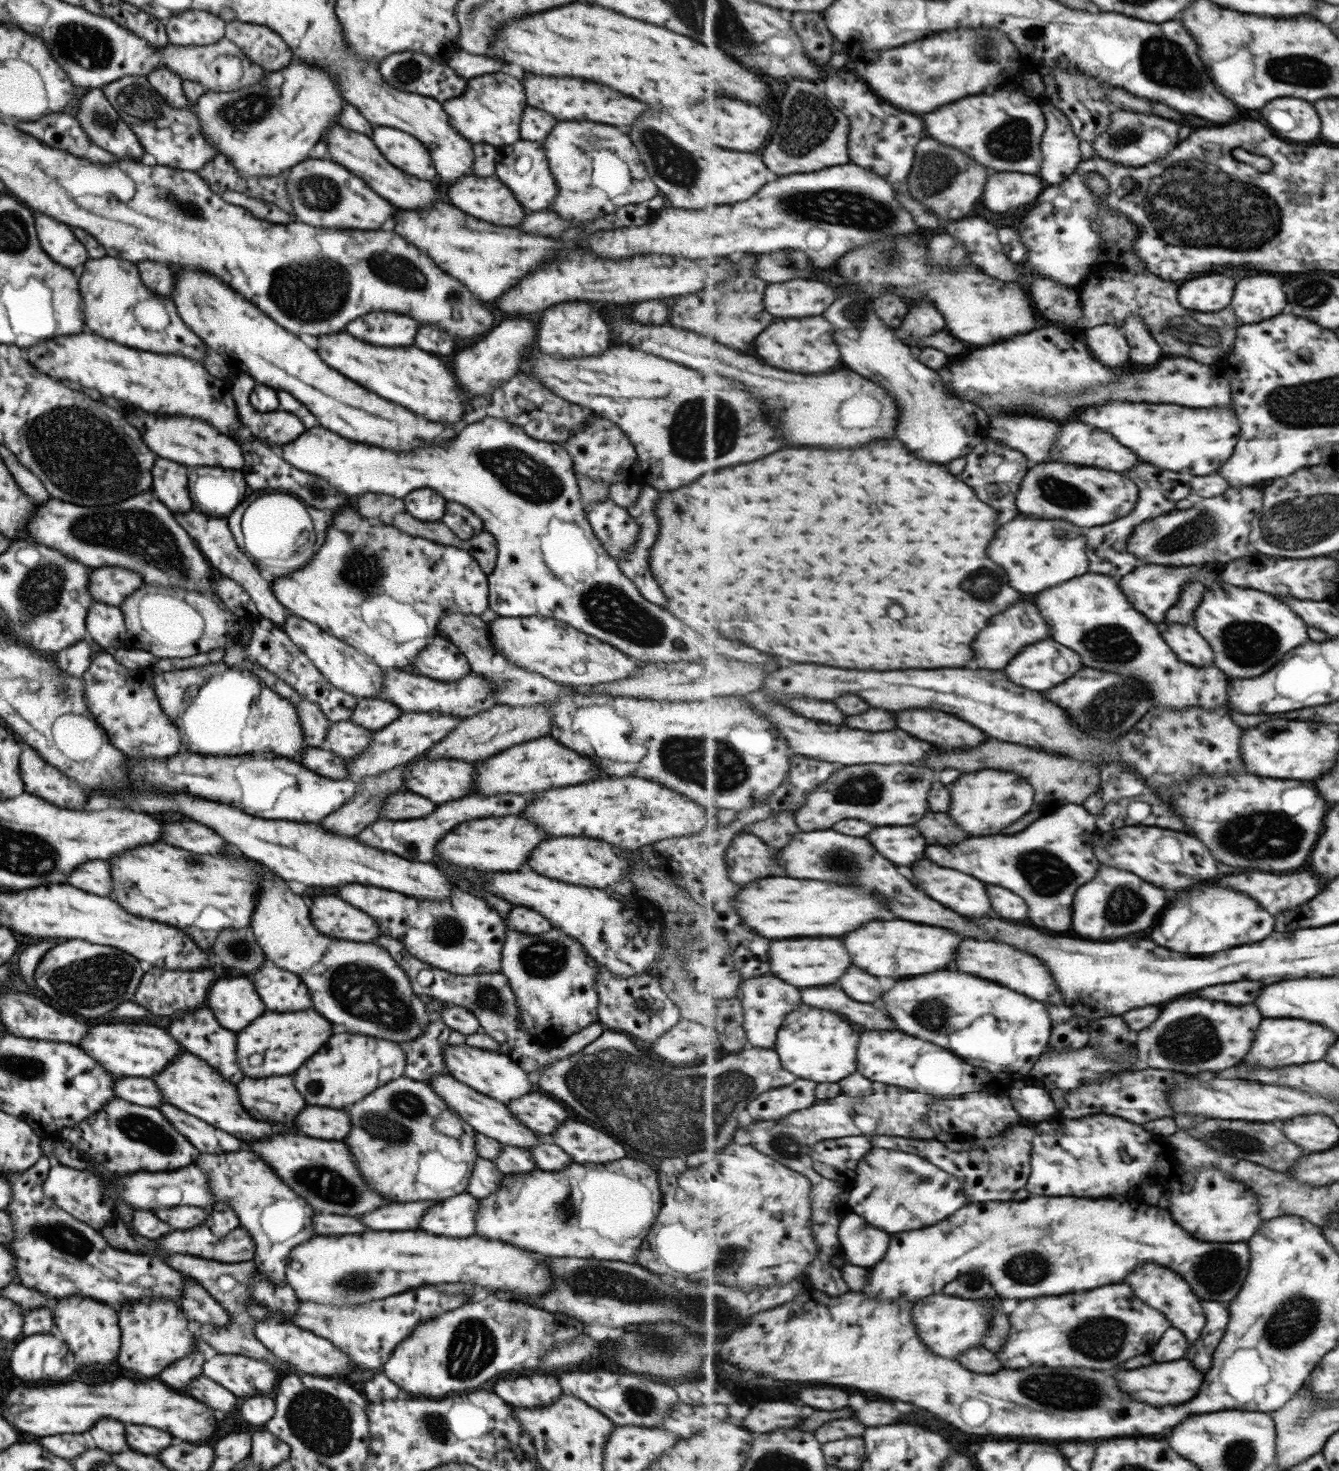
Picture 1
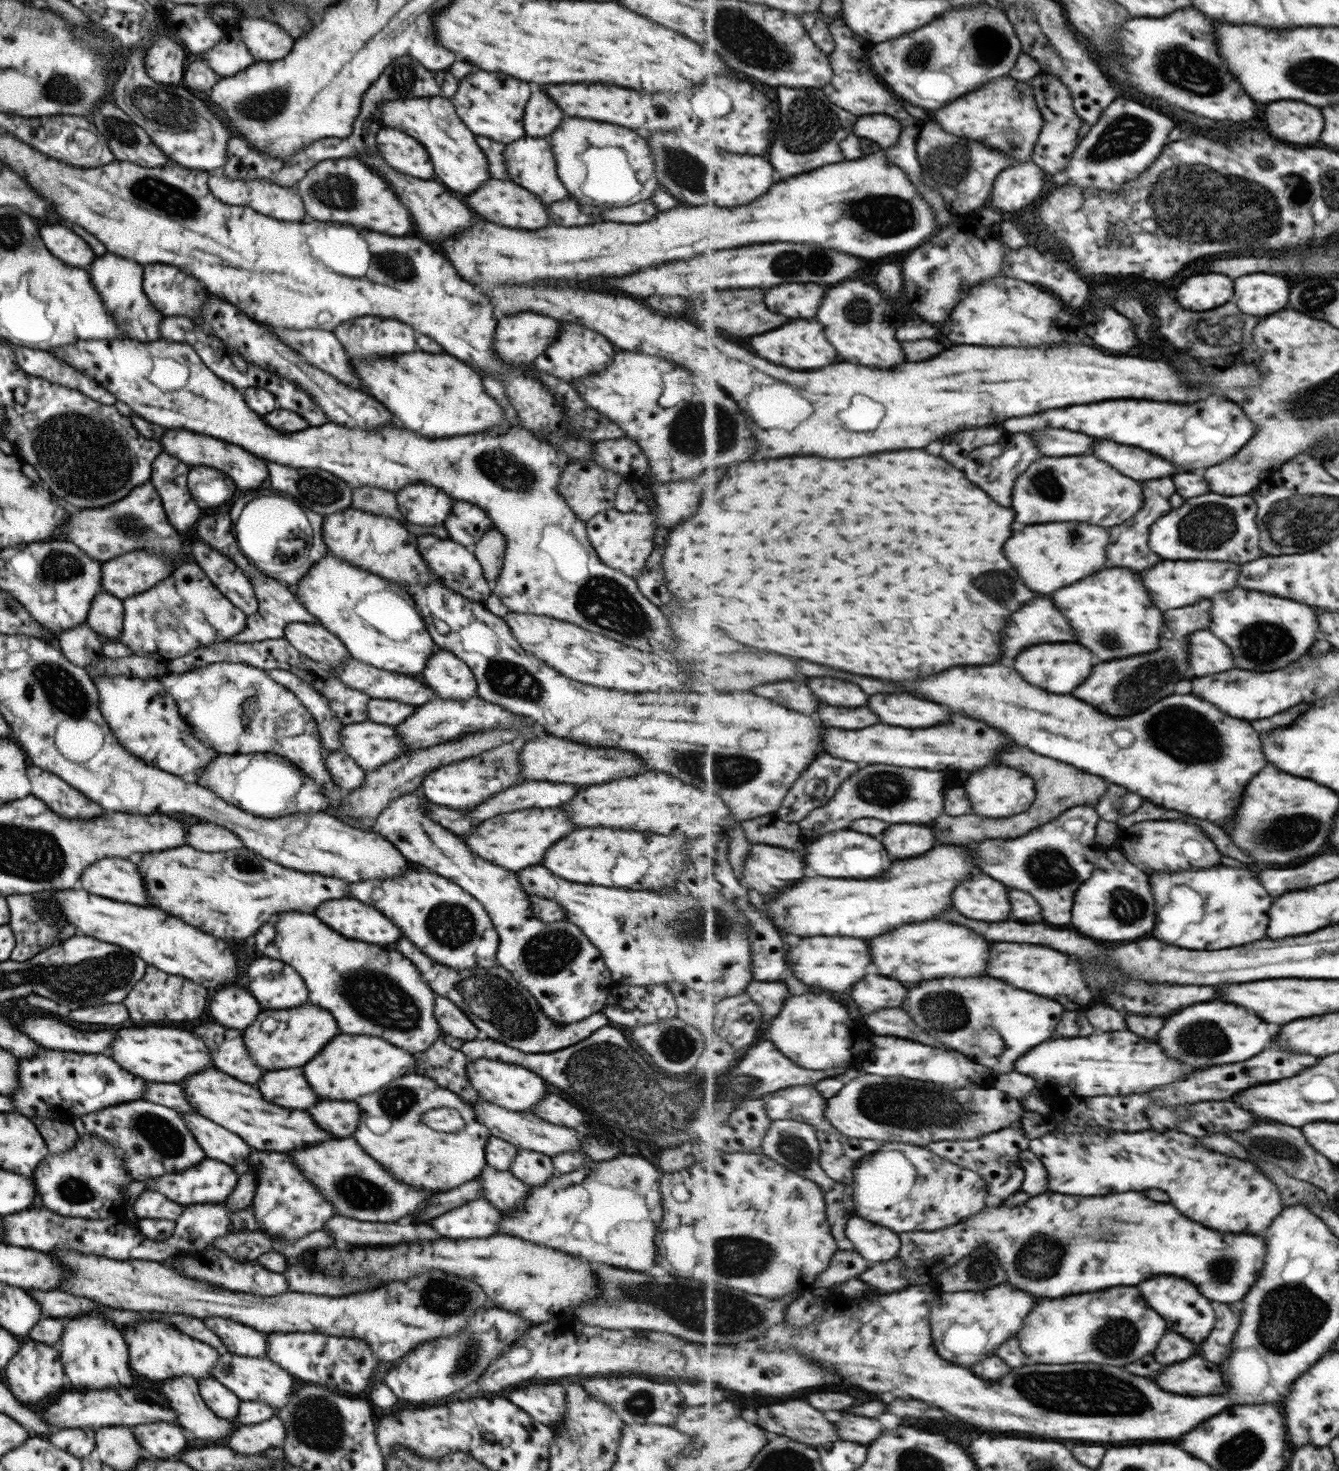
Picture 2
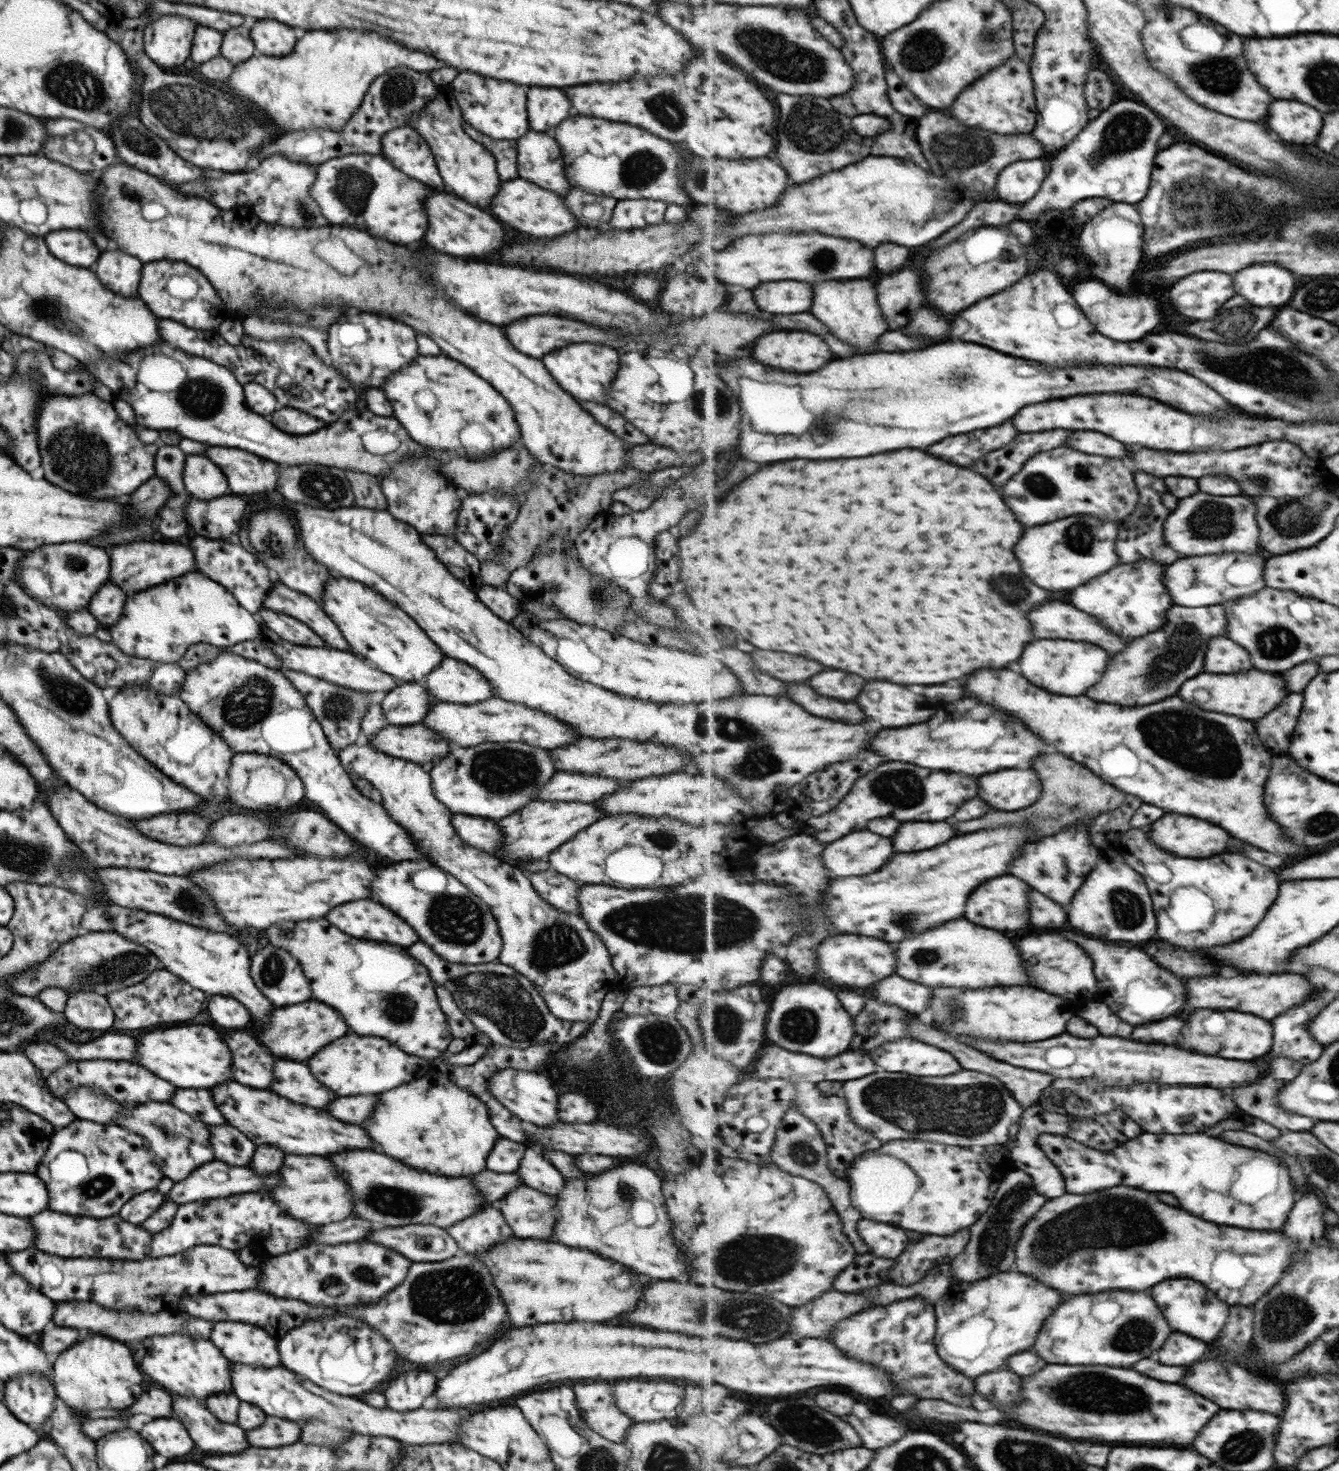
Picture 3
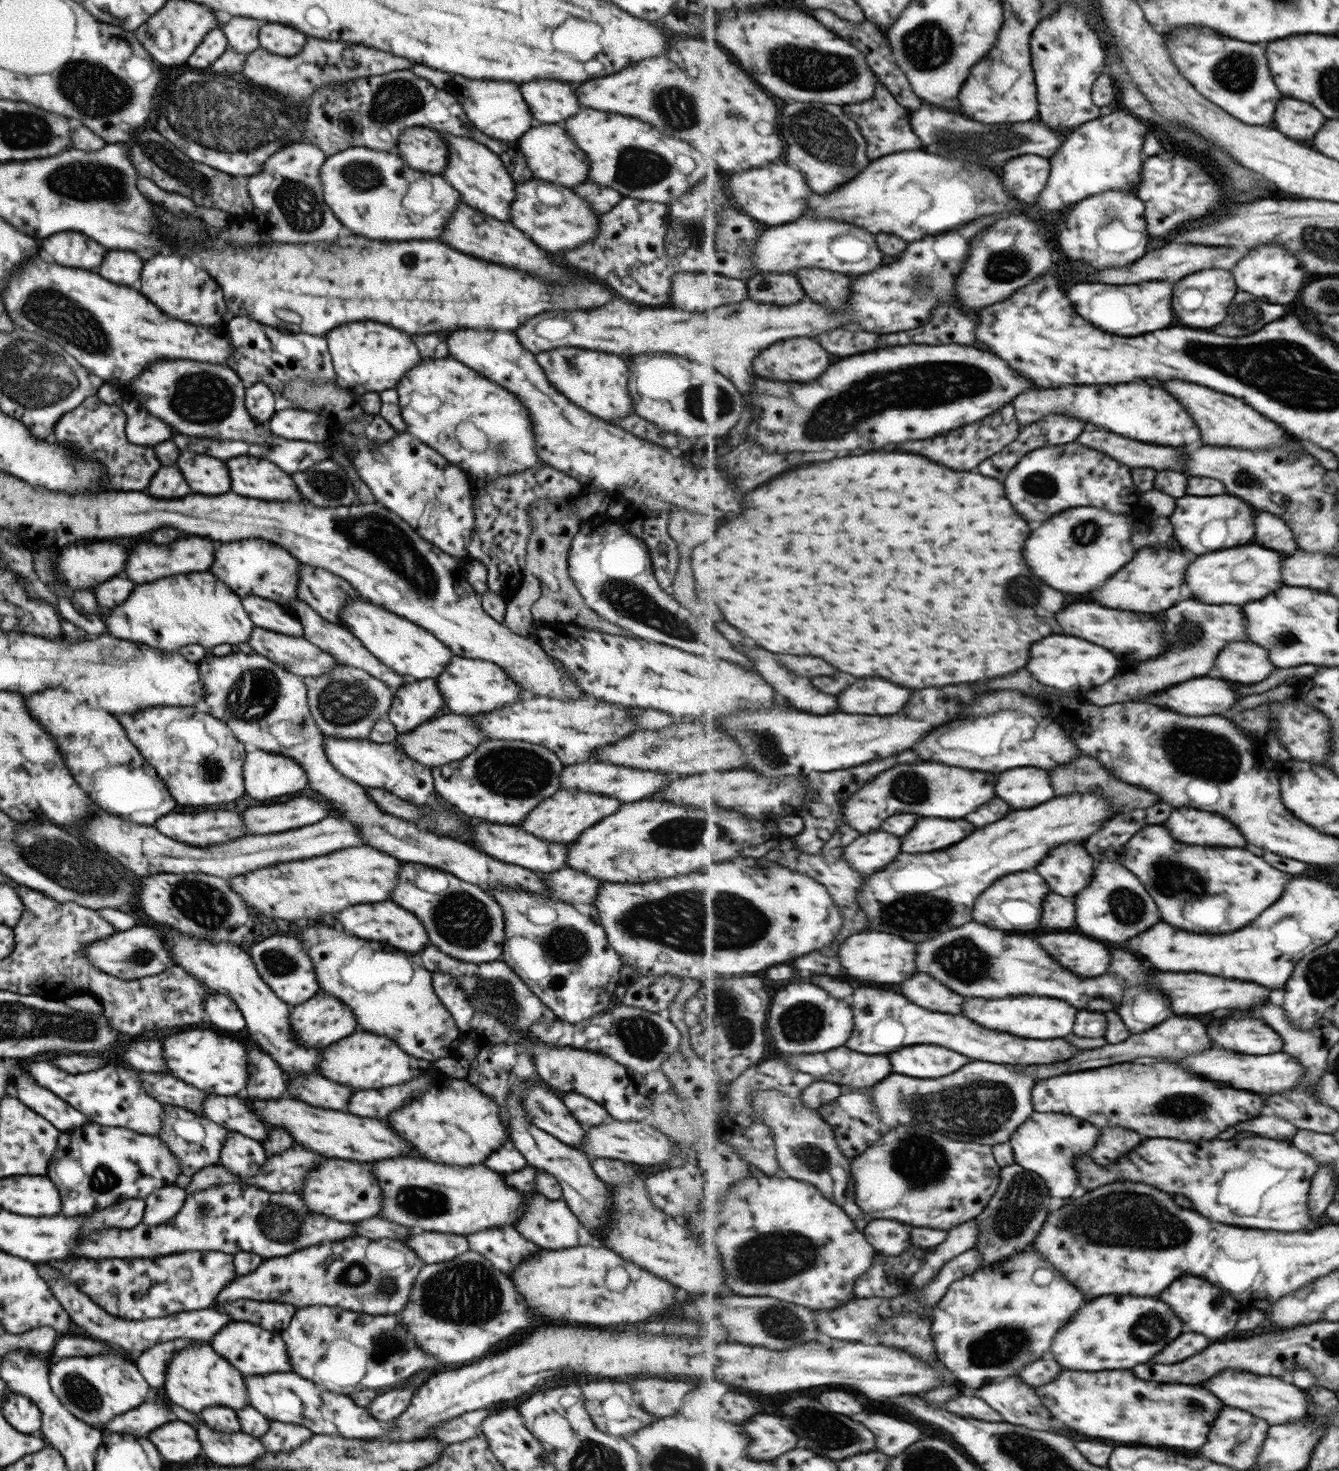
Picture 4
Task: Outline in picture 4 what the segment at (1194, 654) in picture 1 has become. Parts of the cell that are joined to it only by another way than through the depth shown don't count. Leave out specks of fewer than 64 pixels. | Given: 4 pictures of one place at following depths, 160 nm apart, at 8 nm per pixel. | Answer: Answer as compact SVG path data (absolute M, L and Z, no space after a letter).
M1230 642L1216 658L1213 676L1221 674L1227 681L1255 684L1267 680L1275 668L1266 648L1249 642Z

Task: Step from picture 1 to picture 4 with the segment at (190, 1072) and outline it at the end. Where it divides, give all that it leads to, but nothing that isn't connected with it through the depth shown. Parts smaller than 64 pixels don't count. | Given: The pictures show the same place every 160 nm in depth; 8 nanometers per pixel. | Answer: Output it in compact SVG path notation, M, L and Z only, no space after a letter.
M247 1096L246 1104L250 1106L250 1112L260 1120L264 1120L271 1129L275 1126L287 1128L289 1136L295 1144L301 1144L303 1148L309 1148L317 1154L323 1154L327 1158L343 1158L343 1160L361 1160L361 1162L373 1162L393 1156L407 1156L409 1146L401 1142L391 1128L387 1128L383 1122L373 1118L357 1118L345 1112L337 1110L323 1110L307 1106L305 1102L279 1098L279 1100L259 1100Z

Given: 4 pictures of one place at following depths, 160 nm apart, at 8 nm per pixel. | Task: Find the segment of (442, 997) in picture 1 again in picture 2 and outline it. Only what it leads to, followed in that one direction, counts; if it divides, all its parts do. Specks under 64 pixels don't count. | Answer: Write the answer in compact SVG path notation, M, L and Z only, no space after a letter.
M405 937L397 939L394 950L402 954L415 966L425 984L439 996L457 1006L461 1012L478 1028L483 1030L487 1038L496 1040L505 1046L524 1053L537 1054L553 1052L567 1048L584 1038L587 1038L598 1028L609 1024L607 1017L596 1012L579 1022L571 1024L555 1024L542 1013L537 1001L500 965L489 968L472 967L471 969L455 970L437 964L419 949L413 946Z

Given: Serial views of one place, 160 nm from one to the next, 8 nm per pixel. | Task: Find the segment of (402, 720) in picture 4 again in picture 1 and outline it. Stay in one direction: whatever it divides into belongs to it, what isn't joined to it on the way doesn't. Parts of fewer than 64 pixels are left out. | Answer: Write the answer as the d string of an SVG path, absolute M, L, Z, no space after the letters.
M359 698L349 721L371 732L391 724L397 718L397 709L391 701L381 698Z

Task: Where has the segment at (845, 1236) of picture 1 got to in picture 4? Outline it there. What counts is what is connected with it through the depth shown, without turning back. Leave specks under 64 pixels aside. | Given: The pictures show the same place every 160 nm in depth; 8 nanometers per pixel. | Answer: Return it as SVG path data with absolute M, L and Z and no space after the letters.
M873 1220L865 1228L865 1237L879 1253L903 1254L913 1246L911 1225L893 1220Z

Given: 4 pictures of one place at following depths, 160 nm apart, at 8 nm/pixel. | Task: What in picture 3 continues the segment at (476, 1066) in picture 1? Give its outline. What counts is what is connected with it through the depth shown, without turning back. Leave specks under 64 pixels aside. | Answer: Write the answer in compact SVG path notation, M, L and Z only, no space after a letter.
M505 1069L493 1073L486 1082L489 1094L520 1121L535 1126L549 1126L561 1121L556 1117L558 1096L544 1071Z

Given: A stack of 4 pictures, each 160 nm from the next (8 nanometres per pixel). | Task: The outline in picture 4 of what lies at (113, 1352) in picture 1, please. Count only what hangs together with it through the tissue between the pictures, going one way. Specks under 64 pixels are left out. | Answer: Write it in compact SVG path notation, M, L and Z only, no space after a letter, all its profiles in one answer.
M121 1355L65 1357L48 1367L51 1392L75 1418L100 1429L110 1418L139 1406L152 1393L136 1365Z

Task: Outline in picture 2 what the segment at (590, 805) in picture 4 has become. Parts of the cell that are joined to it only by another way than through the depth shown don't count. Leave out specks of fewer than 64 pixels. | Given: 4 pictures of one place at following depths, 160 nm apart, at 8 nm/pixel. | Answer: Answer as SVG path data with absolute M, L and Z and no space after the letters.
M545 808L545 810L517 810L509 814L499 814L489 820L479 822L467 836L463 836L463 844L477 854L479 858L507 868L507 870L521 870L531 864L539 864L543 850L547 850L557 838L563 838L570 833L573 826L559 808Z

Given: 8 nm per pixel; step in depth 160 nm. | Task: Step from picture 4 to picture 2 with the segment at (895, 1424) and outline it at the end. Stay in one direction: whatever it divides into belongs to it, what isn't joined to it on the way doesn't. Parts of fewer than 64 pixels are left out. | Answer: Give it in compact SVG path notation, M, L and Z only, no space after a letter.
M847 1414L843 1420L837 1422L839 1428L839 1436L843 1436L845 1440L851 1442L861 1442L869 1446L875 1438L879 1438L879 1434L885 1430L885 1426L875 1420L875 1418L863 1418L863 1416L853 1416Z

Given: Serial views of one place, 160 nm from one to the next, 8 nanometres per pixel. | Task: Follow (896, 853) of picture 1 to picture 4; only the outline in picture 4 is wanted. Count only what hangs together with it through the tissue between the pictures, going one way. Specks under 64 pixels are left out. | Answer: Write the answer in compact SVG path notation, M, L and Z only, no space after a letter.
M923 818L903 838L903 852L937 852L965 840L973 832L973 824L967 820L943 820Z

